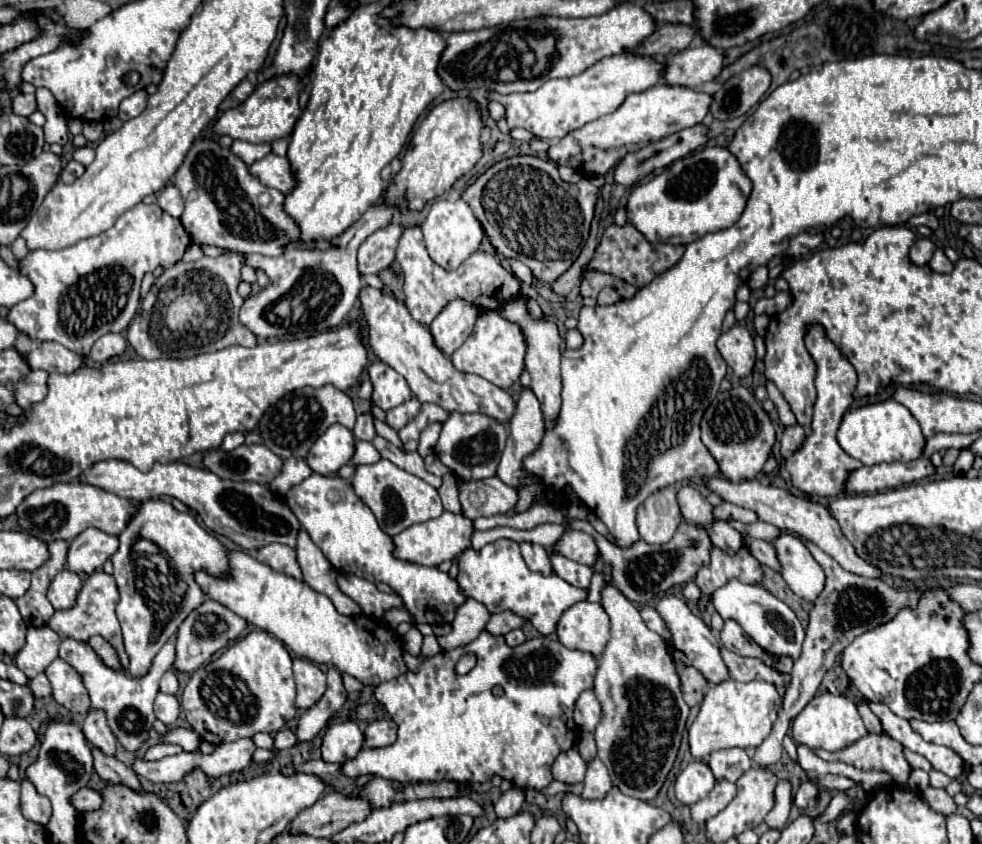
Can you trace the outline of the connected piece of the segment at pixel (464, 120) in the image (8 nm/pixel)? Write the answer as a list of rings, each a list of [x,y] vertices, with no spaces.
[[[472,96],[452,98],[434,106],[414,132],[410,150],[402,158],[402,170],[388,186],[384,200],[388,204],[400,206],[398,200],[404,198],[408,202],[408,208],[422,210],[428,200],[444,194],[460,176],[470,172],[474,164],[482,158],[482,128],[482,112]]]

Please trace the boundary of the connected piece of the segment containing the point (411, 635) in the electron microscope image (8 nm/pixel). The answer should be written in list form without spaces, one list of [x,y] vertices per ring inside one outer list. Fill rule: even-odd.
[[[410,628],[404,636],[404,646],[410,654],[418,656],[420,654],[420,648],[422,648],[422,634],[416,630],[416,628]]]

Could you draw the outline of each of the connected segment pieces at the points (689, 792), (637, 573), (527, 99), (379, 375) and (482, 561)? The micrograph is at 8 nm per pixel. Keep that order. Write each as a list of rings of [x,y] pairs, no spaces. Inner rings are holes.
[[[690,762],[676,778],[674,794],[682,804],[694,804],[704,796],[708,796],[714,784],[716,784],[716,778],[712,776],[712,770],[708,768],[708,764]]]
[[[572,520],[572,528],[590,532],[596,538],[604,562],[608,562],[612,566],[616,586],[626,586],[626,598],[632,600],[632,602],[638,602],[638,604],[646,604],[658,592],[664,592],[664,590],[668,590],[668,588],[672,588],[676,584],[682,586],[682,584],[690,582],[692,578],[696,578],[696,572],[702,566],[708,566],[710,552],[712,552],[712,540],[708,536],[708,530],[704,526],[688,524],[688,522],[680,524],[678,532],[674,534],[674,538],[668,544],[652,546],[652,544],[646,544],[644,540],[638,540],[636,544],[632,544],[628,548],[612,546],[586,520]]]
[[[618,54],[604,58],[584,70],[578,76],[566,80],[548,80],[532,94],[498,94],[490,92],[490,100],[498,100],[506,108],[506,120],[510,128],[526,128],[534,132],[538,138],[548,140],[552,144],[560,142],[568,132],[582,128],[584,124],[614,112],[628,94],[644,92],[656,86],[664,78],[664,62],[652,56],[640,54]]]
[[[380,360],[372,362],[368,366],[368,376],[370,376],[370,382],[374,384],[372,402],[376,406],[380,406],[382,410],[390,410],[412,398],[412,392],[408,388],[404,376],[400,376],[388,364],[384,364]]]
[[[506,538],[486,544],[480,550],[468,548],[458,558],[458,568],[460,570],[456,580],[468,598],[482,602],[492,614],[506,612],[506,610],[516,612],[520,618],[530,620],[542,636],[548,636],[554,632],[556,622],[566,608],[570,608],[574,602],[588,598],[586,588],[576,588],[568,584],[564,578],[556,576],[556,572],[552,572],[550,576],[532,572],[526,566],[524,558],[520,556],[518,544]]]

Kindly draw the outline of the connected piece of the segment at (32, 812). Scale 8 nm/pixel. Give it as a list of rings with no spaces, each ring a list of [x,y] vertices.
[[[22,780],[22,814],[32,820],[38,822],[42,826],[48,824],[50,816],[52,816],[52,804],[46,796],[40,796],[36,792],[36,788],[32,788],[32,784],[28,784],[28,780]]]

